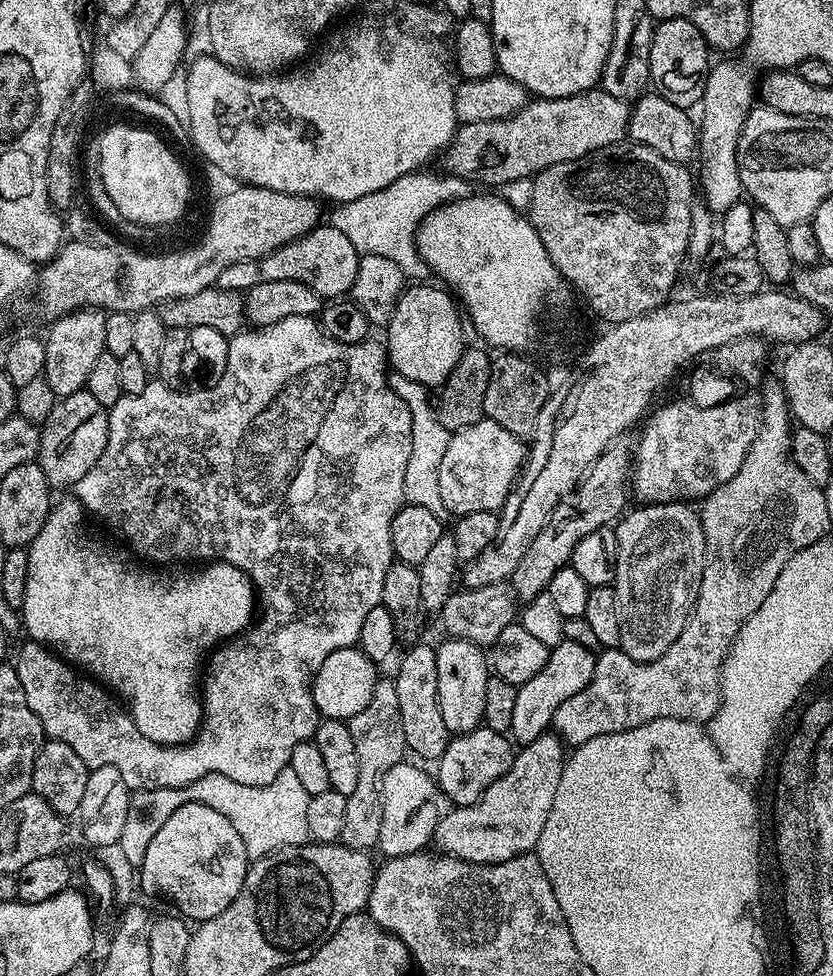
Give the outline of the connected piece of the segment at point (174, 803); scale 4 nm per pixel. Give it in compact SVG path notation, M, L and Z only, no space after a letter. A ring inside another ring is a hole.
M283 768L266 786L242 786L234 782L234 778L226 778L226 774L211 772L198 782L187 788L159 788L145 792L133 791L130 798L130 810L126 810L126 830L122 830L122 838L118 852L124 855L124 860L132 866L139 866L146 858L146 846L150 846L150 838L158 834L158 826L178 810L178 806L189 800L210 806L210 810L218 810L218 814L226 814L238 830L238 835L246 846L249 861L261 860L279 848L289 848L295 844L309 843L306 824L306 806L309 800L302 781L294 775L294 770Z

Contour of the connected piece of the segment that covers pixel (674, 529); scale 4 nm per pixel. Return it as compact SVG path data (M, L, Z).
M648 502L640 506L644 508L636 508L632 513L629 511L615 525L618 562L614 587L618 602L618 630L622 630L619 651L626 653L631 660L637 660L639 664L662 658L662 654L674 646L674 638L682 634L682 626L686 626L688 615L696 605L704 569L706 542L699 511L695 507L687 508L684 504L687 503Z

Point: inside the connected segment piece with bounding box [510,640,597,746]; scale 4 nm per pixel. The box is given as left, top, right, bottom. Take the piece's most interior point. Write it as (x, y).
(569, 666)

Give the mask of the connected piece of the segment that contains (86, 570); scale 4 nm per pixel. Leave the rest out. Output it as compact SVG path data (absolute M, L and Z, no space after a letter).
M75 498L57 499L53 503L52 513L46 518L42 530L38 530L38 538L34 538L34 542L28 545L30 574L26 574L26 598L22 609L23 631L28 631L27 639L29 641L43 644L49 649L55 650L65 661L71 662L77 669L87 673L89 677L107 685L117 697L123 698L125 696L128 699L127 711L138 726L138 730L142 730L142 734L146 738L150 738L150 742L186 744L196 736L196 731L202 726L202 692L200 689L202 661L221 642L227 642L232 637L239 636L245 628L253 623L254 613L258 608L258 597L256 589L252 587L252 579L242 570L238 570L238 566L219 562L208 562L203 566L193 567L196 568L193 572L168 572L172 570L161 570L159 567L149 566L137 559L127 547L121 546L119 543L116 543L117 545L107 544L104 540L95 540L94 537L88 536L87 530L84 529L84 519L86 519L86 513L79 500Z

